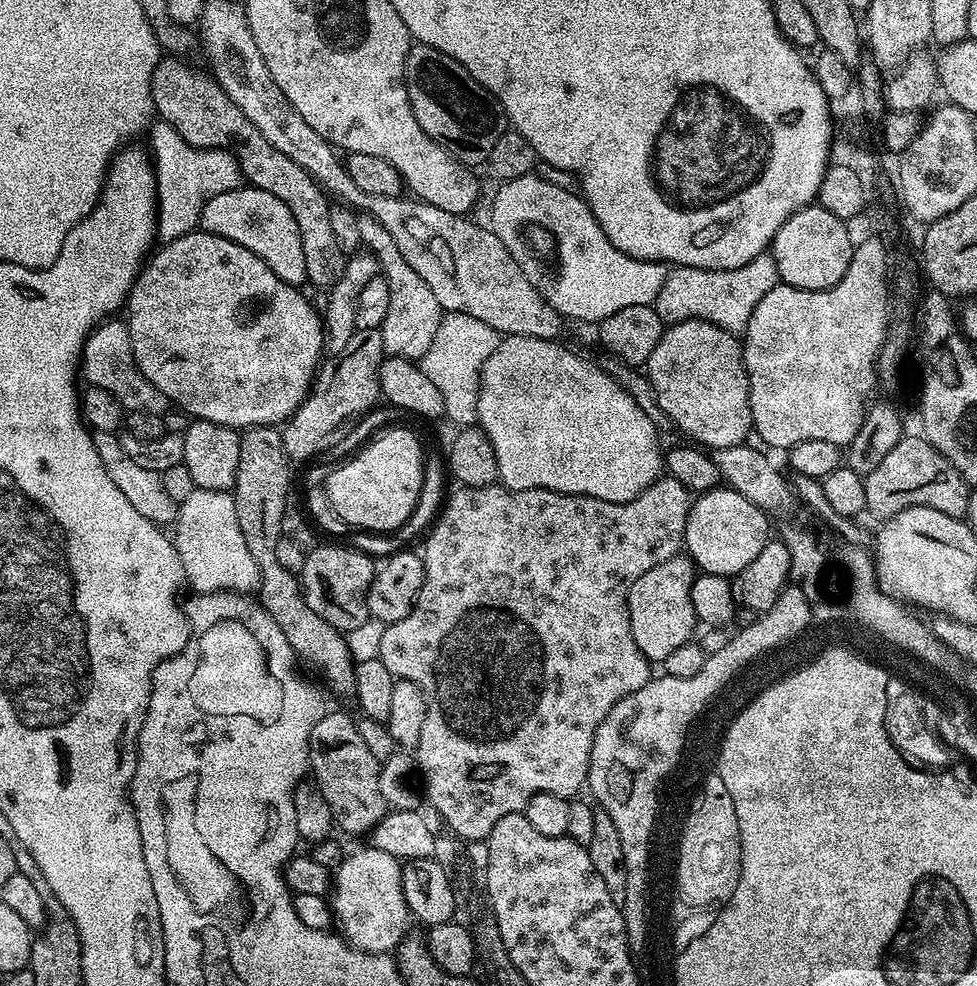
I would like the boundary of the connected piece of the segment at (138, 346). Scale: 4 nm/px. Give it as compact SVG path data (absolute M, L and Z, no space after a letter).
M193 230L176 240L167 241L163 247L160 253L157 251L145 263L126 301L127 311L132 311L126 316L126 323L130 330L136 368L151 384L158 386L162 394L166 394L168 401L175 407L177 404L180 407L177 409L189 417L237 430L283 425L296 413L300 403L308 396L308 389L312 387L312 381L316 378L326 352L324 322L318 308L316 310L315 306L300 293L301 289L297 285L282 282L276 277L274 270L270 270L270 266L266 266L266 262L258 258L258 254L250 254L250 250L246 250L246 246L238 246L238 242L218 238L209 232Z

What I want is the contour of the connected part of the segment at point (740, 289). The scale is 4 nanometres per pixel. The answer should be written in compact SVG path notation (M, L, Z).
M770 252L758 255L734 270L706 270L679 265L669 271L653 308L665 325L686 320L704 320L733 334L743 333L753 308L779 283L777 263Z

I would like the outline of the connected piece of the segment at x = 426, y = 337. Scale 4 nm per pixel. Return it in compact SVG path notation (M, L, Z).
M367 214L358 215L358 234L361 245L371 252L380 267L379 275L383 276L386 286L390 286L390 307L386 310L386 318L380 327L384 339L384 350L388 356L397 356L403 360L419 361L421 356L430 350L430 342L434 342L434 334L438 334L438 326L442 319L442 309L438 298L430 291L430 286L418 278L414 266L406 262L402 250L394 246L394 238L382 222Z

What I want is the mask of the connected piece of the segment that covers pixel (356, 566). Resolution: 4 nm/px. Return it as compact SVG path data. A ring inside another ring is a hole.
M321 543L318 548L304 557L304 569L298 574L306 602L330 626L340 629L345 634L351 634L355 628L369 623L368 591L374 575L374 560L371 555L365 555L352 546L339 548L339 543Z

